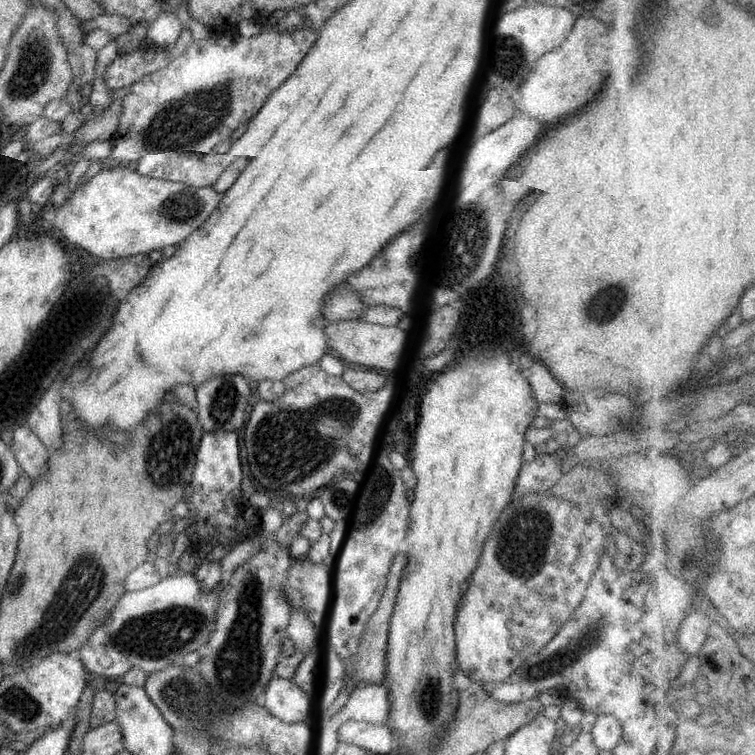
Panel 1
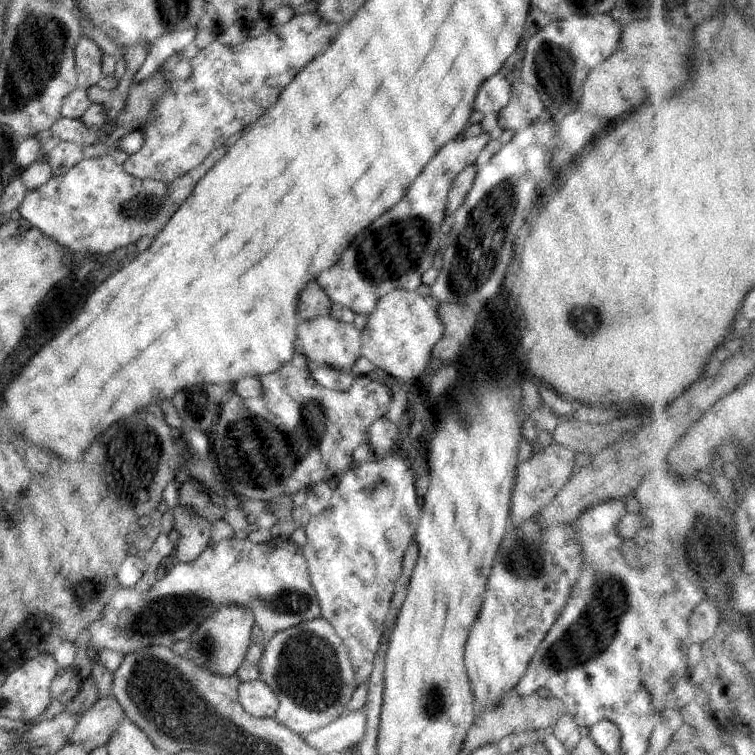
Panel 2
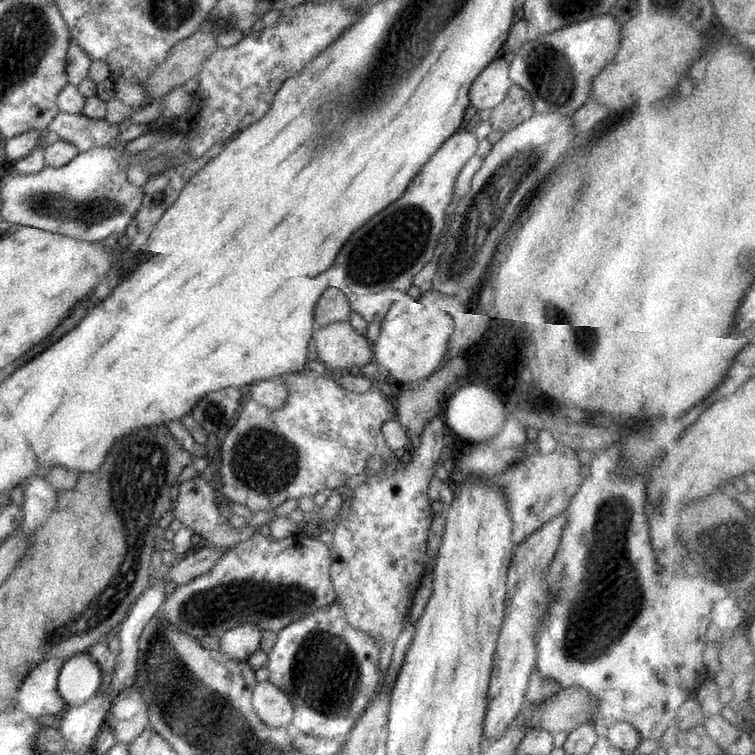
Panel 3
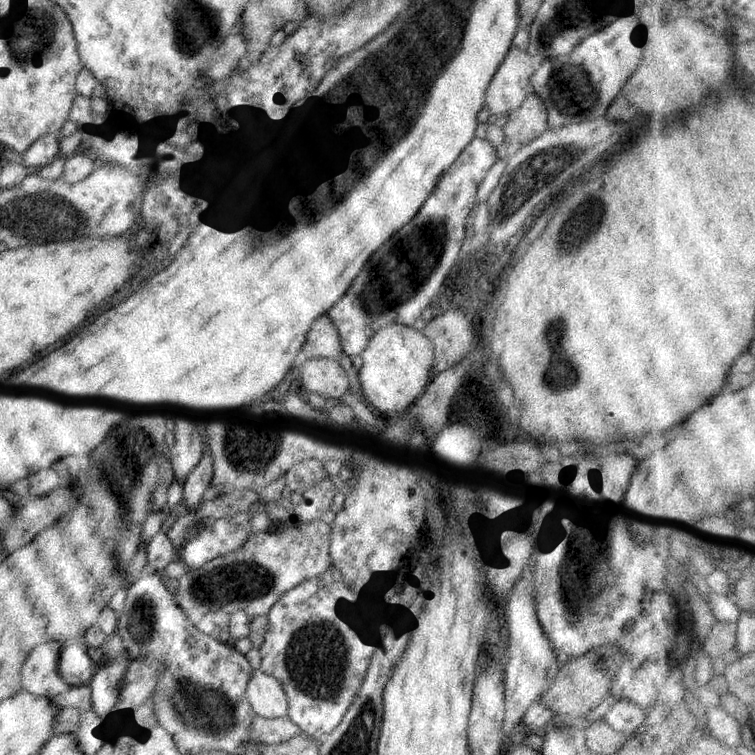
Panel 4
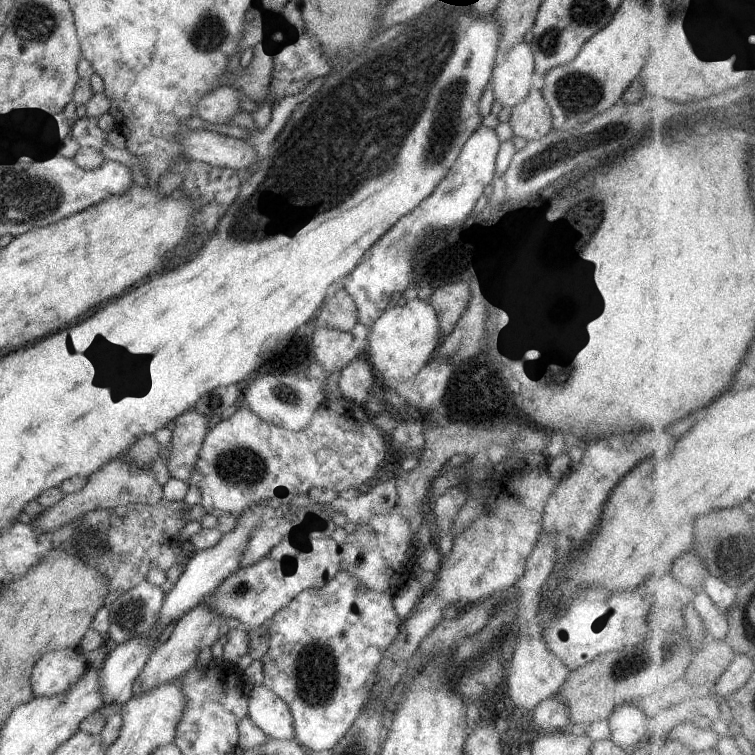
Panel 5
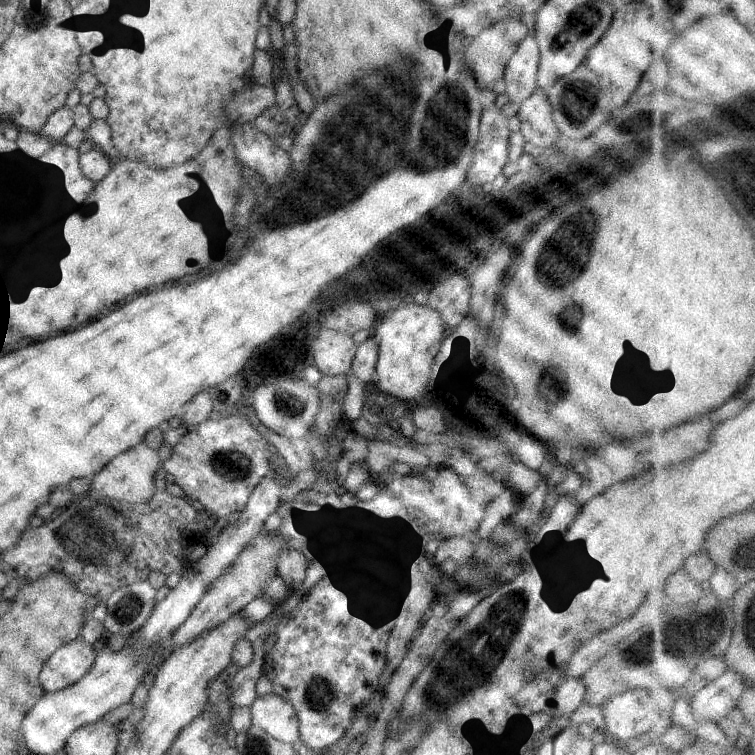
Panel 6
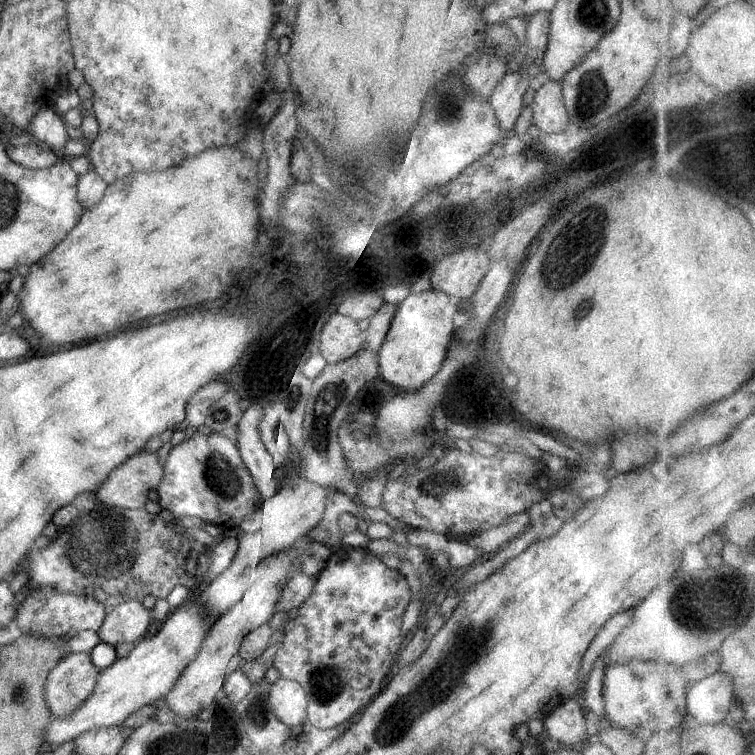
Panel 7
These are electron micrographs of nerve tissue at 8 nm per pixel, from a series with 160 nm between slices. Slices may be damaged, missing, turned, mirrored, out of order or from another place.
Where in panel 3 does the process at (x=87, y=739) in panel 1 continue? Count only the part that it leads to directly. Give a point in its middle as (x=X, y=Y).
(x=129, y=716)

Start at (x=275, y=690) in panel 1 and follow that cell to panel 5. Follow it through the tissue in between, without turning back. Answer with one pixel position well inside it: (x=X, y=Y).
(x=268, y=711)

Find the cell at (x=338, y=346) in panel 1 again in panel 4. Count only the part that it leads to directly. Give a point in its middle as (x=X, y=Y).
(x=322, y=377)

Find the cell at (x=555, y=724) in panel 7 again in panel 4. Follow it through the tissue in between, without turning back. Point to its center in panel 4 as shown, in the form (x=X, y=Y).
(x=566, y=753)

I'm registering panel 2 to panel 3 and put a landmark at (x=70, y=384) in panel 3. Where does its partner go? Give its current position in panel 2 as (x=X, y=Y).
(x=57, y=382)

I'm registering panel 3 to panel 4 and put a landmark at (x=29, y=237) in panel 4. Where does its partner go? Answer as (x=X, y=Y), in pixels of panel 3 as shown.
(x=19, y=219)

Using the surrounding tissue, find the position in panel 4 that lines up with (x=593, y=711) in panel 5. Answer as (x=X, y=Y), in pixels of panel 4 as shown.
(x=596, y=695)

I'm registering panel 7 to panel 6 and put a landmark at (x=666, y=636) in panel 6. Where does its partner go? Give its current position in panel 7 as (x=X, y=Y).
(x=671, y=620)

